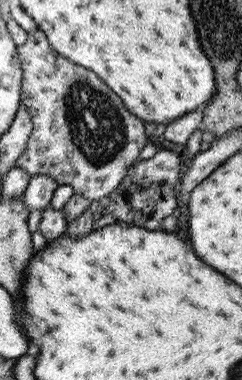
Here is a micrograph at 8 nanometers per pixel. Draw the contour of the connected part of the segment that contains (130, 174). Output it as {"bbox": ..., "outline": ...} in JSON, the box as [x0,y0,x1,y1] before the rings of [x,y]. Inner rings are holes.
{"bbox":[89,150,183,231],"outline":[[[159,150],[151,158],[138,159],[127,169],[125,177],[115,190],[102,199],[89,201],[92,230],[97,231],[115,223],[137,225],[147,231],[158,230],[161,220],[176,212],[175,202],[178,193],[175,192],[175,188],[178,187],[183,168],[182,156],[175,155],[170,150]]]}

